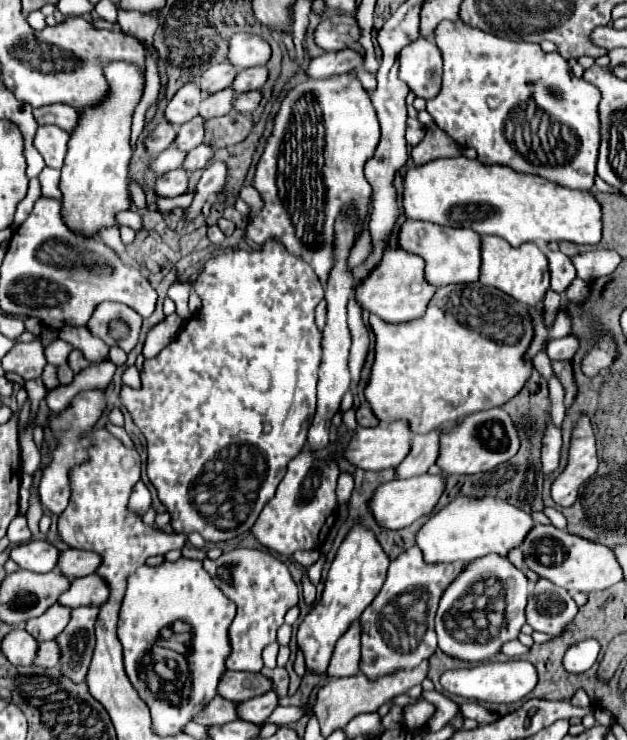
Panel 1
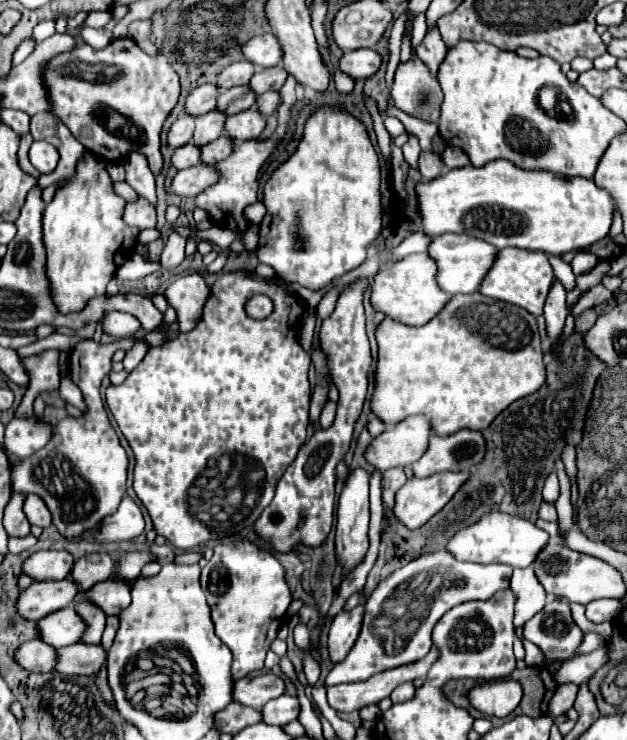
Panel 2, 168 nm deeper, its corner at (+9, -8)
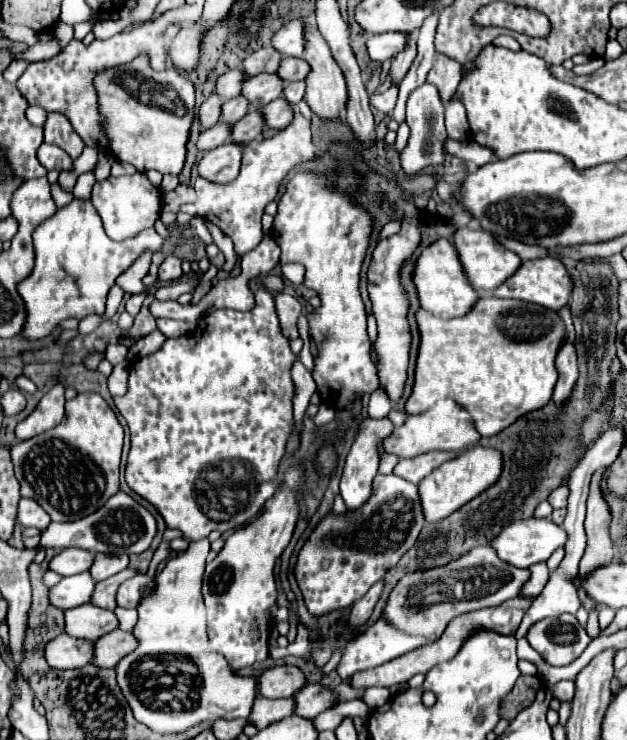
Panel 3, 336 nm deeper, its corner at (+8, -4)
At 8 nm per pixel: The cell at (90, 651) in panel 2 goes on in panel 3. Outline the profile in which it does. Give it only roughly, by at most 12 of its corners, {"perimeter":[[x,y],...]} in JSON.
{"perimeter":[[112,630],[94,644],[92,664],[114,668],[136,648],[132,632]]}

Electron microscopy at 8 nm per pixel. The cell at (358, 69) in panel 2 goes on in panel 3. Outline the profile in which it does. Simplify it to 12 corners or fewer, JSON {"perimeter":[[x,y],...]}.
{"perimeter":[[402,32],[376,34],[366,42],[376,62],[394,58],[406,46]]}

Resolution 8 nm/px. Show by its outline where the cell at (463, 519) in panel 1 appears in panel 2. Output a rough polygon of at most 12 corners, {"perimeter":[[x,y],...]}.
{"perimeter":[[489,512],[447,550],[477,564],[527,568],[549,544],[533,522]]}

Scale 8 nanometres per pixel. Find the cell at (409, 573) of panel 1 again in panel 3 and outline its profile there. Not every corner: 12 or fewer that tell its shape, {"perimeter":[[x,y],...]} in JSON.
{"perimeter":[[476,546],[406,572],[348,642],[342,680],[438,640],[518,596],[528,570]]}

